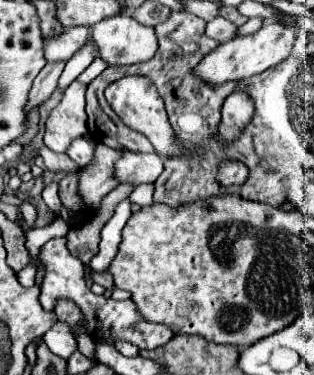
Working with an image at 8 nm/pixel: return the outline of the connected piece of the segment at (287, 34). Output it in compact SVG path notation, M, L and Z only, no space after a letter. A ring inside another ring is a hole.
M264 23L256 33L250 33L250 35L244 35L244 37L234 37L232 41L220 45L212 53L208 53L208 57L204 57L204 61L196 67L196 75L202 81L212 81L212 85L252 77L256 73L262 73L262 71L282 63L290 55L292 47L296 43L296 37L298 37L298 33L290 25Z

